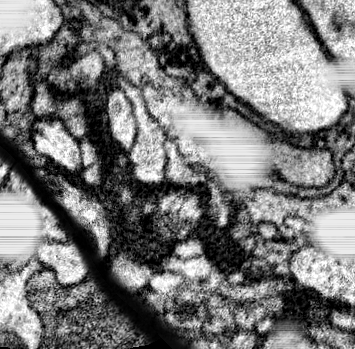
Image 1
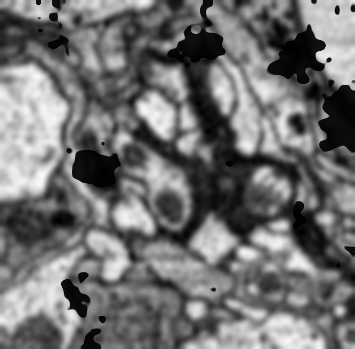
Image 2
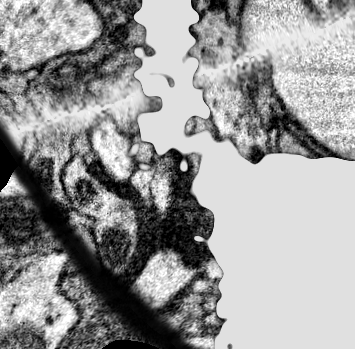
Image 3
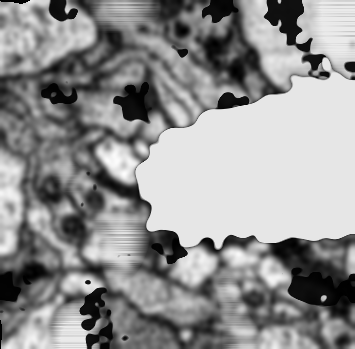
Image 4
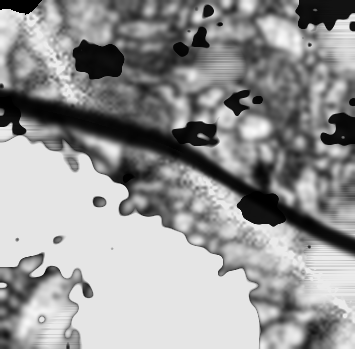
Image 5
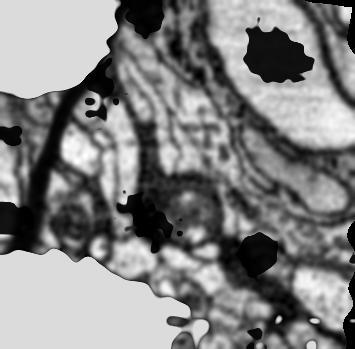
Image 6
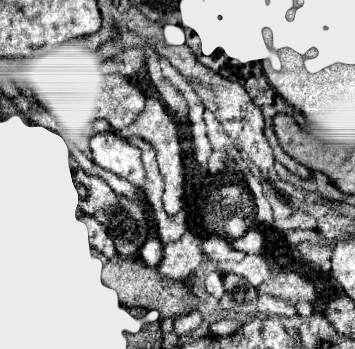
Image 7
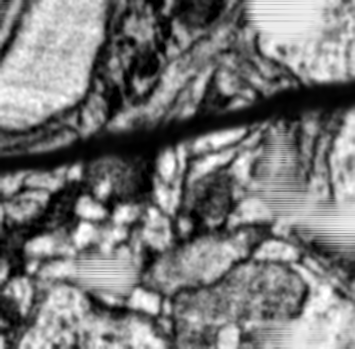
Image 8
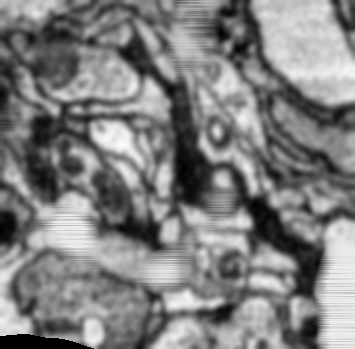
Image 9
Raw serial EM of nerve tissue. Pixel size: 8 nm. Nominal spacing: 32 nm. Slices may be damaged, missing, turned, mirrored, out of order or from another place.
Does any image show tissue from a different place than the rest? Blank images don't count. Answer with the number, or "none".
5

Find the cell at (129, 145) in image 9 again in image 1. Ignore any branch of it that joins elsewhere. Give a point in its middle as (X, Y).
(51, 140)

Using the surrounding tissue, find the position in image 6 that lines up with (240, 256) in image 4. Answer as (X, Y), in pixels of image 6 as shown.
(183, 260)

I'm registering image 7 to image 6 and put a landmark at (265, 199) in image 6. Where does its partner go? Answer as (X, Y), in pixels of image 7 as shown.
(299, 185)

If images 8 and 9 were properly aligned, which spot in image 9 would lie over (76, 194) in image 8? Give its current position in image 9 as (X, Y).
(253, 211)

